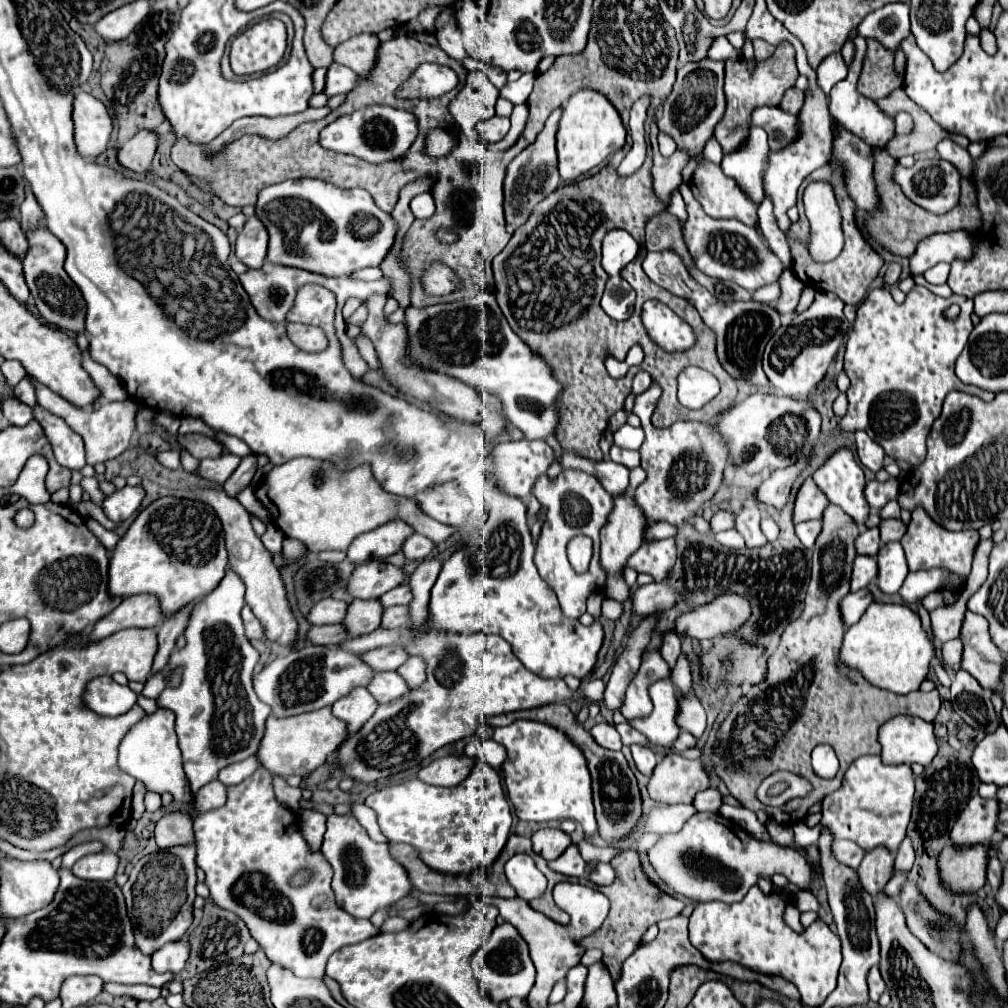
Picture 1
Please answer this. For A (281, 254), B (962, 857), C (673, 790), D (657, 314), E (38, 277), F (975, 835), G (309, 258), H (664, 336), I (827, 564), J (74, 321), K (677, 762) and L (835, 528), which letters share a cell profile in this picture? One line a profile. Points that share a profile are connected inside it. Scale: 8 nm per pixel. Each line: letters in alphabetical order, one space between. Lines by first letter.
A G
B
C K
D H
E J
F
I L

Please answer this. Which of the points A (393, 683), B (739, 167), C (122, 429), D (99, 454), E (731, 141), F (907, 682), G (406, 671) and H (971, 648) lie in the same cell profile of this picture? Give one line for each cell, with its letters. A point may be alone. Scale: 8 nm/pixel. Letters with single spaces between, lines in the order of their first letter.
A
B
C D
E
F
G
H

